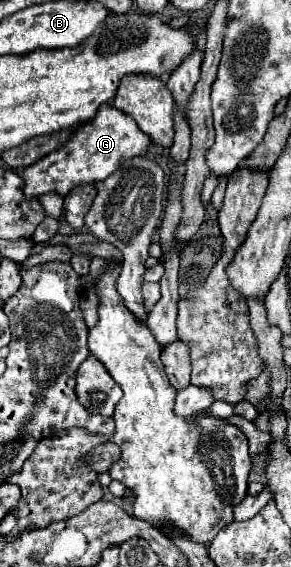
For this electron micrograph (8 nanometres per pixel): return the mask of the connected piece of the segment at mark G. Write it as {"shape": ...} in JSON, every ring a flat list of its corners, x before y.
{"shape":[[104,104,96,112,94,120,82,124,62,148,58,148,56,152,50,152,36,164,22,170,24,196,26,200,34,200,34,198,38,200,48,192,66,196,72,188,80,184,102,182,120,166,120,162,132,156,140,156,142,152,146,152,148,146,150,146,150,138,138,130,136,122,130,116,122,114,112,104]]}

